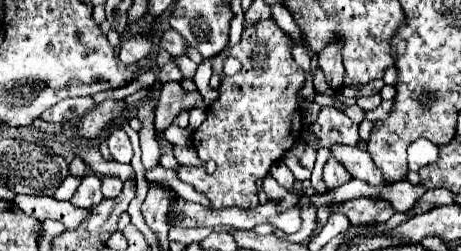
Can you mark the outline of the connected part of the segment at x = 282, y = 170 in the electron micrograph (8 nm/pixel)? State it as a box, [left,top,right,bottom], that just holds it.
[270,160,295,190]

